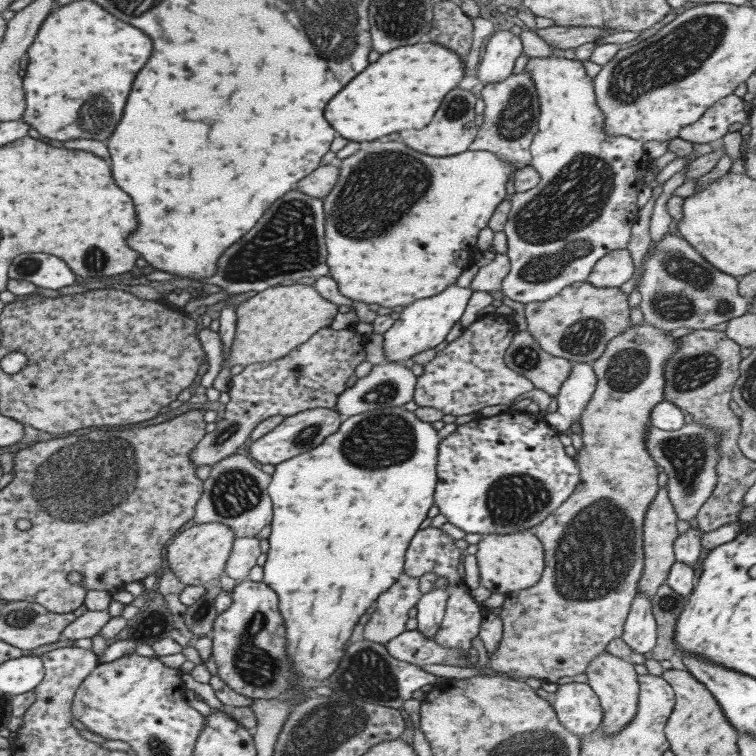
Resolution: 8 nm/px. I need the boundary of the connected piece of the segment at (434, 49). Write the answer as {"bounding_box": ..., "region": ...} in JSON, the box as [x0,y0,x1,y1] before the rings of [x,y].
{"bounding_box":[323,40,464,142],"region":[[[421,40],[381,54],[357,74],[323,110],[323,118],[353,142],[369,142],[405,128],[423,128],[439,108],[441,98],[464,76],[464,61],[440,44]]]}

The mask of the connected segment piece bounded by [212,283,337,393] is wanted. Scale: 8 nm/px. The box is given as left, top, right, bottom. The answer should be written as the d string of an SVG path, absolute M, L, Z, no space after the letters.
M293 284L273 286L250 294L245 301L234 306L236 325L234 337L224 363L215 376L212 387L221 393L227 391L229 368L234 364L247 366L257 362L277 360L293 348L309 340L320 328L329 327L337 306L323 299L311 285Z

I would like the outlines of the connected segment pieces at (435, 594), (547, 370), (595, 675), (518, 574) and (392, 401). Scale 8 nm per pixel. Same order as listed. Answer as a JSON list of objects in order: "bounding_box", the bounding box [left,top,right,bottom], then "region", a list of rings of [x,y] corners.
[{"bounding_box":[413,587,448,639],"region":[[[432,587],[430,591],[421,595],[413,606],[416,610],[416,629],[429,639],[434,638],[434,634],[438,631],[444,618],[447,595],[448,592],[444,587],[437,589]]]},{"bounding_box":[503,330,571,398],"region":[[[515,330],[509,346],[507,346],[503,353],[503,360],[507,368],[527,378],[534,388],[543,390],[551,398],[559,392],[560,386],[566,379],[571,367],[568,360],[547,354],[526,330]]]},{"bounding_box":[585,652,638,734],"region":[[[607,652],[596,656],[585,669],[587,684],[598,696],[602,710],[600,728],[604,734],[619,732],[636,713],[638,701],[637,674],[633,671],[633,664],[628,659],[617,658]]]},{"bounding_box":[474,530,544,595],"region":[[[531,530],[507,535],[483,535],[474,554],[478,568],[478,583],[489,592],[505,595],[533,586],[544,569],[542,545]]]},{"bounding_box":[333,360,416,418],"region":[[[384,360],[373,365],[365,376],[358,378],[352,385],[346,386],[343,392],[337,395],[337,404],[333,410],[342,418],[347,418],[379,408],[401,407],[413,399],[415,385],[416,377],[410,369],[400,366],[399,362]]]}]

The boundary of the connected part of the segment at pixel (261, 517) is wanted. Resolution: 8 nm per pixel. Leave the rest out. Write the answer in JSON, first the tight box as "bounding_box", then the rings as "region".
{"bounding_box":[194,454,272,538],"region":[[[230,454],[211,465],[209,476],[202,482],[202,493],[194,506],[194,524],[215,522],[233,530],[236,538],[255,537],[272,519],[272,502],[267,492],[271,475],[261,472],[248,455]]]}

